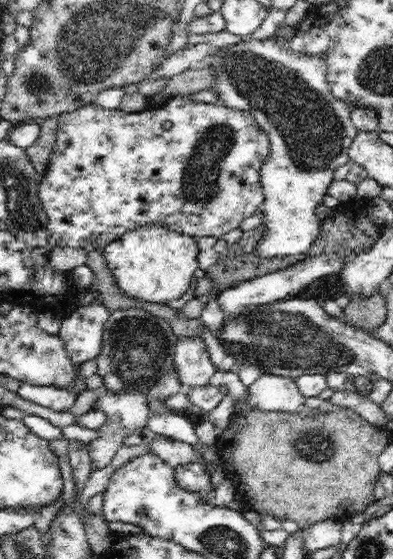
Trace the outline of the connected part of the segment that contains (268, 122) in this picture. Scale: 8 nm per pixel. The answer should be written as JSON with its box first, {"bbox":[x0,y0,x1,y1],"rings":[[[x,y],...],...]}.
{"bbox":[211,37,357,259],"rings":[[[278,37],[241,41],[232,47],[212,50],[212,55],[211,62],[219,66],[219,83],[213,93],[227,106],[251,110],[261,128],[267,128],[271,136],[272,155],[261,169],[261,184],[265,192],[265,201],[260,207],[262,234],[250,254],[263,259],[309,255],[321,233],[322,218],[317,215],[317,207],[323,204],[331,189],[335,170],[349,161],[348,149],[357,133],[349,116],[352,106],[331,93],[324,76],[324,63],[320,59],[288,55],[282,49],[282,43],[278,43]]]}

